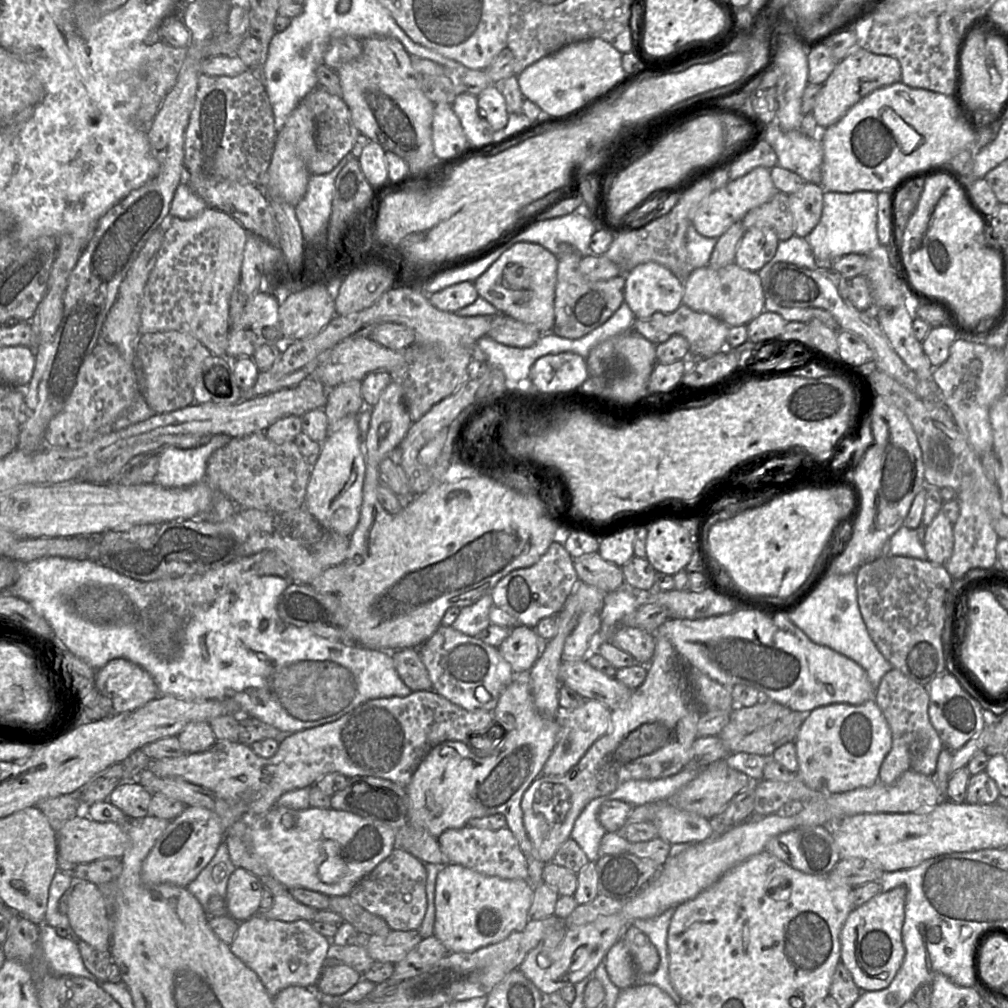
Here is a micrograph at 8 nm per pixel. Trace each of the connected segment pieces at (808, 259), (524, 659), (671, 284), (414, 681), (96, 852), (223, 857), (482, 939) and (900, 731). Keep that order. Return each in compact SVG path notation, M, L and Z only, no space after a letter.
M824 191L823 210L819 223L807 237L793 235L787 240L781 240L774 257L757 273L764 291L764 311L780 315L787 323L808 323L813 318L811 311L803 308L784 308L778 306L769 296L769 273L779 262L795 264L798 267L813 270L816 268L832 268L832 263L846 254L877 252L882 247L877 233L877 192L856 191L840 193Z
M517 625L511 629L509 636L498 646L498 650L511 665L515 675L527 675L544 650L546 642L534 628Z
M656 262L639 264L625 275L624 302L636 319L648 319L657 313L671 314L682 305L682 297L683 280Z
M403 648L392 652L395 669L411 691L431 689L431 681L417 648Z
M87 815L68 820L57 832L57 864L60 860L74 865L104 858L120 859L129 847L129 836L124 825L114 822L96 822Z
M222 841L211 861L187 886L189 892L201 903L205 912L211 897L225 898L229 877L235 869L227 844Z
M445 864L437 874L435 884L434 936L448 952L473 952L498 943L512 932L524 929L533 892L534 886L528 879L503 879L460 864Z
M894 668L882 677L875 692L875 701L883 712L892 735L892 746L881 765L879 782L886 785L892 784L906 771L933 776L939 754L945 745L928 716L927 687Z

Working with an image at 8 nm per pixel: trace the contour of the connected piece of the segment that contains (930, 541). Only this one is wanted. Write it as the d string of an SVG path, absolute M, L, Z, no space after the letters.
M941 510L926 527L923 546L927 560L945 567L953 553L954 536L953 524Z

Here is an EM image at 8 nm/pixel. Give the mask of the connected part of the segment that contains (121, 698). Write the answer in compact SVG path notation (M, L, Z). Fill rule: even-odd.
M124 658L113 659L97 669L95 686L110 701L113 713L134 711L159 696L151 674Z

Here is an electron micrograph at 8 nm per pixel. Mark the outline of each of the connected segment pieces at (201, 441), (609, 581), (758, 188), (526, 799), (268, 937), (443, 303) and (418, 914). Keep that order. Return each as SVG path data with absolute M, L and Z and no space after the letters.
M176 435L166 438L166 446L159 453L158 472L155 483L165 488L182 488L194 485L205 479L206 465L216 449L228 442L228 435Z
M598 552L573 558L579 582L593 585L605 593L624 587L621 567L604 560Z
M759 166L735 180L730 180L724 187L715 189L697 209L691 225L705 237L718 238L732 224L741 219L753 208L769 201L778 192L770 168Z
M653 634L655 637L655 650L652 660L645 665L647 667L647 677L644 683L633 691L629 701L624 707L612 710L611 726L609 731L598 738L587 750L579 762L563 775L539 775L524 792L521 799L521 809L523 813L523 824L526 833L532 843L535 856L542 862L547 863L553 860L554 855L561 844L566 841L573 828L574 822L583 810L583 808L594 798L607 795L618 788L622 783L631 779L657 779L674 775L685 768L691 759L691 749L694 741L698 737L697 723L701 717L703 710L694 701L686 681L686 664L688 664L675 650L672 643L664 636Z
M258 912L239 923L230 950L257 974L266 991L274 997L289 986L314 988L330 959L331 940L315 931L312 921L284 922L265 918Z
M460 282L428 295L428 300L441 311L456 312L472 304L478 297L472 282Z
M395 846L383 861L352 888L348 896L368 912L385 920L392 930L418 930L427 909L425 864Z

